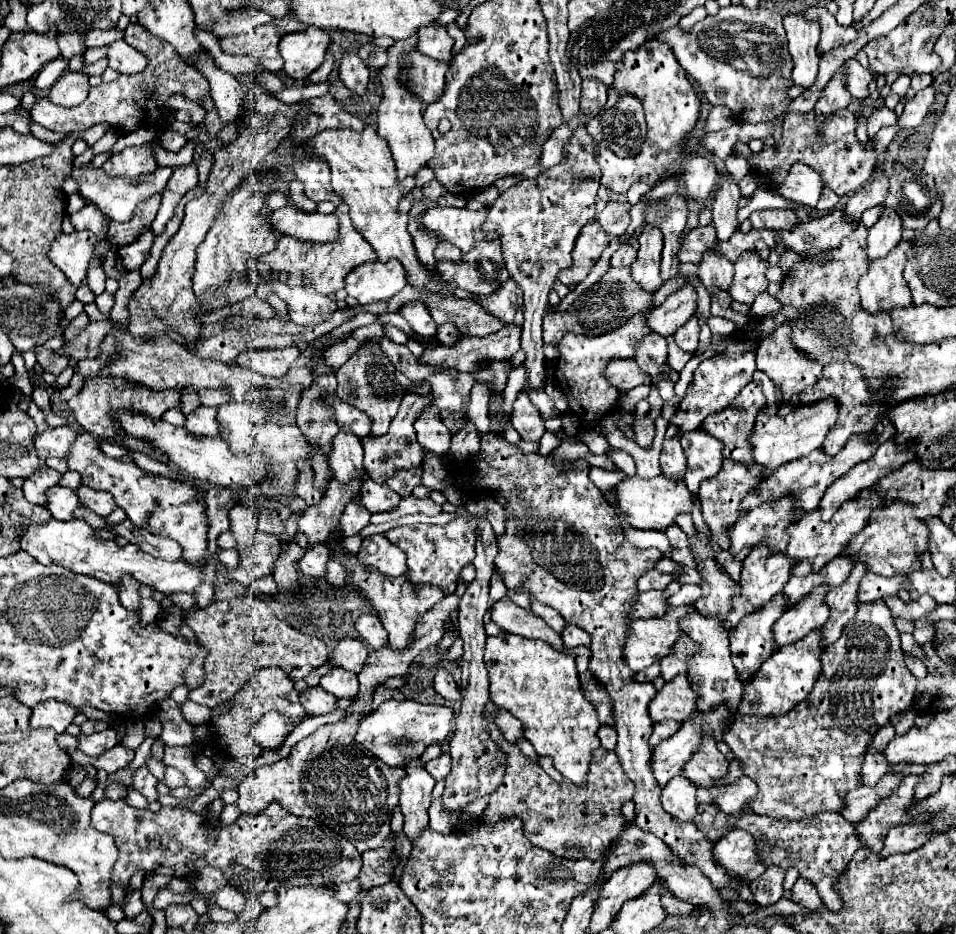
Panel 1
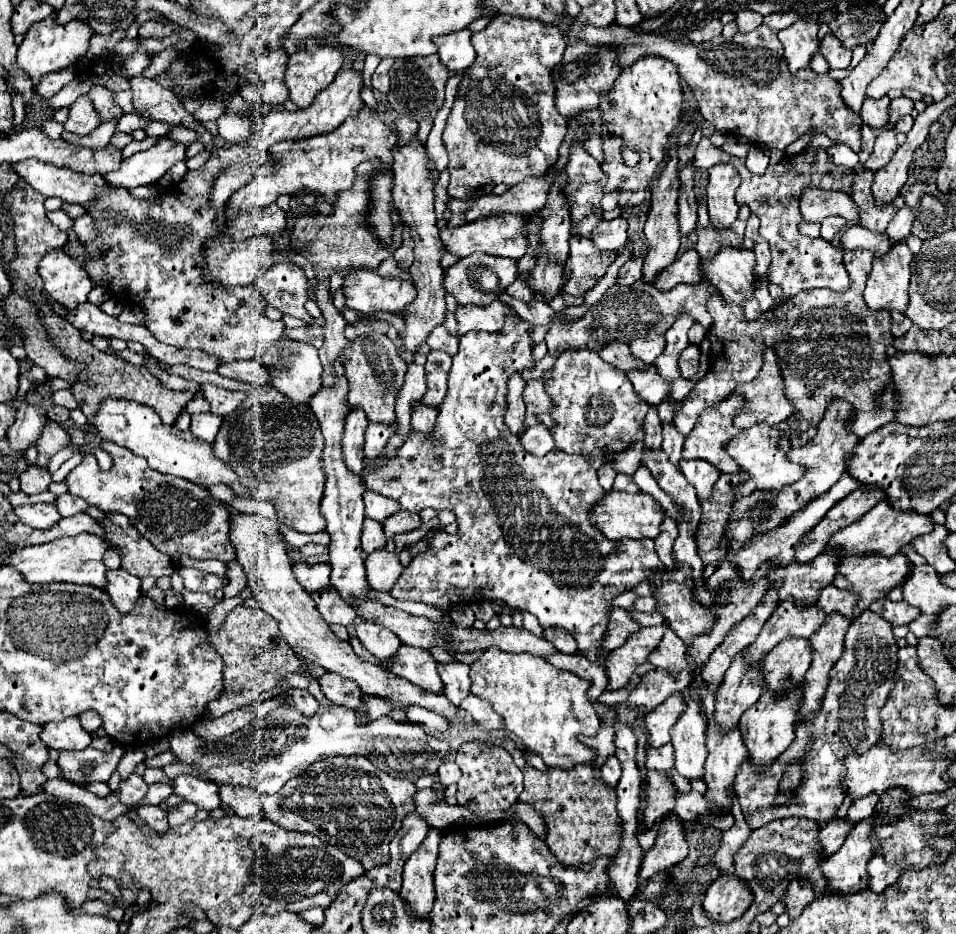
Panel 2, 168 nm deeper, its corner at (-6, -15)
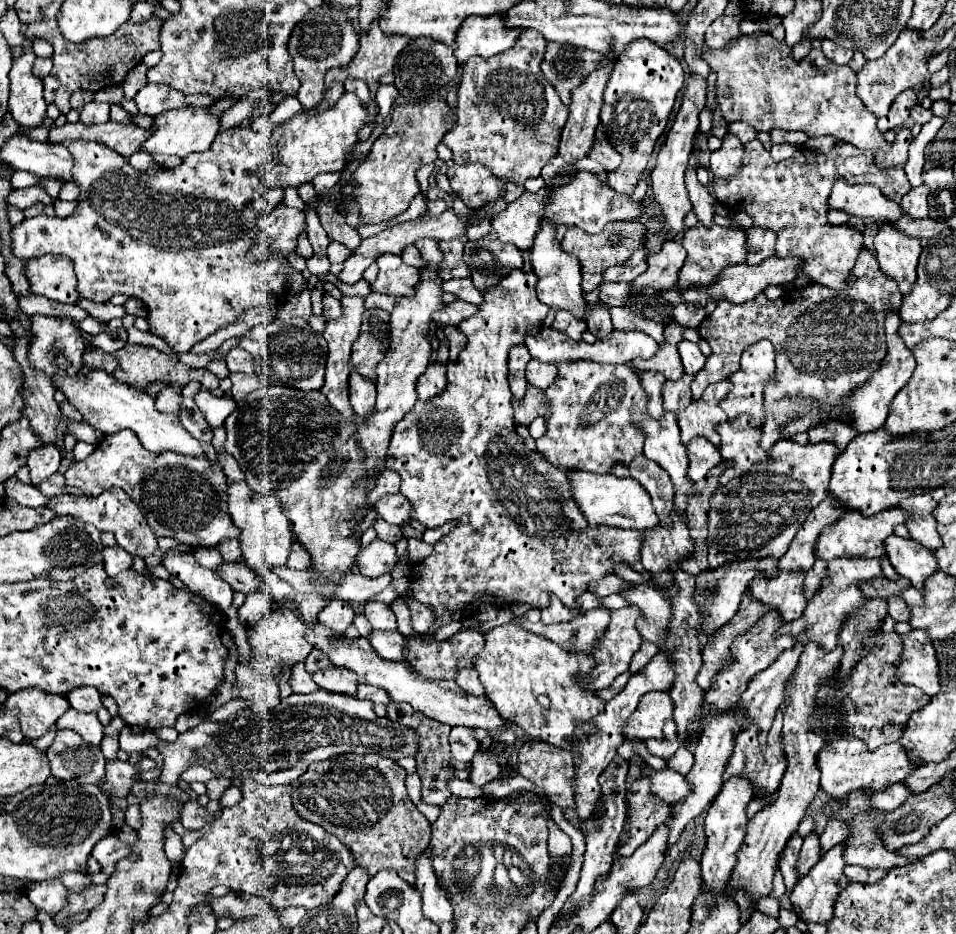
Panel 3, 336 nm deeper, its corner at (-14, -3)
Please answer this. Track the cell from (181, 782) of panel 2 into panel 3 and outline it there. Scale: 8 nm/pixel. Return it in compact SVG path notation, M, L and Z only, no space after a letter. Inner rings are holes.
M215 777L215 779L207 781L205 785L207 785L207 797L209 797L209 799L217 799L217 801L219 801L219 799L223 797L225 789L231 785L231 781L229 781L229 779L225 779L225 777Z

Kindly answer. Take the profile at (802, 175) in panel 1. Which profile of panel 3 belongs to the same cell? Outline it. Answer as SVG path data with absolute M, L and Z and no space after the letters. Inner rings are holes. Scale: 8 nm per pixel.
M837 181L829 195L829 207L841 209L849 215L857 215L871 221L895 221L903 215L901 207L883 197L883 193L873 185L849 185Z

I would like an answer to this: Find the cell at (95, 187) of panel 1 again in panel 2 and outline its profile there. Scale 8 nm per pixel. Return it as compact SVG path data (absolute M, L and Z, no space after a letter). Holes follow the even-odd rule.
M37 159L15 163L11 165L11 171L45 197L59 197L67 203L79 203L83 207L87 207L87 203L95 199L99 191L111 189L101 175L87 175Z

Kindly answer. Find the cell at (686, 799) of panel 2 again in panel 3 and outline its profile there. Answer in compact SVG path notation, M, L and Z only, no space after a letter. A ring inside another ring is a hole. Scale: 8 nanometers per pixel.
M645 767L643 775L651 777L651 791L671 805L681 803L691 793L691 783L687 783L685 775L673 769L653 771L651 767Z

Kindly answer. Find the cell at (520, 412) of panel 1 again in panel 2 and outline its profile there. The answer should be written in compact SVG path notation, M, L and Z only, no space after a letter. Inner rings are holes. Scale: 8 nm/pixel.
M513 373L507 381L507 411L505 411L505 423L511 429L511 433L519 435L525 421L525 403L523 403L523 387L525 379L521 373Z

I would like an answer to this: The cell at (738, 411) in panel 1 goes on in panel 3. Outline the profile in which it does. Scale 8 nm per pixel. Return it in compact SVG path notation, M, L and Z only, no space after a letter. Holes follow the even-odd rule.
M729 379L719 381L707 387L699 401L693 401L683 413L677 415L683 445L687 445L693 437L705 437L719 449L719 433L715 431L715 427L727 421L727 415L725 411L721 411L719 403L721 399L725 399L729 391L731 391L731 381Z

